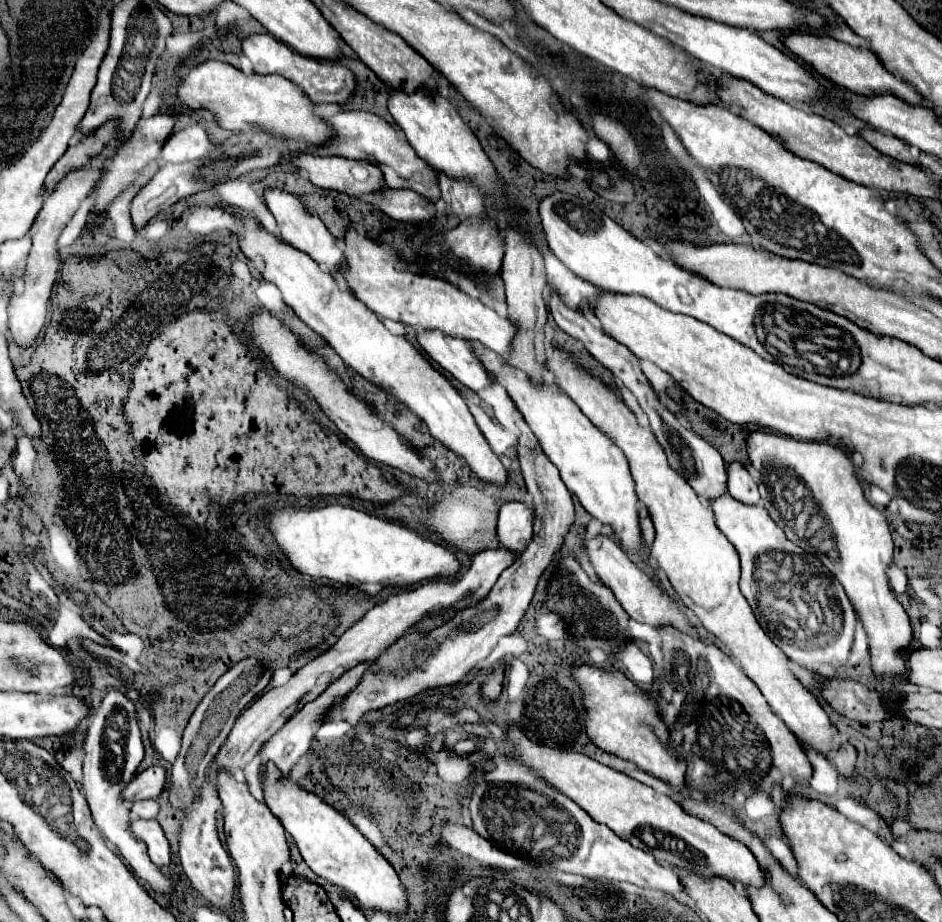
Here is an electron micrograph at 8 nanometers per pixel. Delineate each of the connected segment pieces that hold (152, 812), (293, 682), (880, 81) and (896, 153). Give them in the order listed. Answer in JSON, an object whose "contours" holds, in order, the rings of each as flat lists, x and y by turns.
{"contours":[[[155,800,133,802,131,806,131,816,137,816,137,818,155,818,157,812,159,812,159,804]],[[495,548,495,550,483,550,479,554,475,554,471,568,459,578,459,580,435,580,435,582,425,582,421,584,417,590,403,590,391,598,387,598,383,604,377,604,375,608,371,608,355,626,351,626,331,648,327,648,325,652,321,652,317,658,313,658,311,662,307,662,303,668,299,668,287,684,279,686,279,688,271,688,269,692,265,692,259,700,255,700,249,708,245,708,229,738,225,740,225,744,221,746,221,750,217,752,215,760,211,762,211,770,209,776,215,778,217,768,229,770,231,775,239,782,245,782,244,768,255,758,255,754,261,750,261,746,293,716,297,714,307,702,315,700,329,684,331,680,337,680,345,670,353,668,355,664,363,662,363,660,371,660,377,658,383,650,387,650,391,644,397,642,397,638,405,636,409,628,413,628,423,616,427,614,437,614,443,612,445,608,463,608,465,604,475,604,481,602,489,590,493,588,495,580,501,576,501,572,505,568,509,568,513,562,517,560,517,556,507,550,507,548]],[[791,32,787,36,781,36,781,42,787,46,789,52,799,56,803,62,807,62,811,68,815,68,823,78,835,82,837,86,843,86,851,92,863,94,863,96,877,96,877,94,893,94,901,100,909,100,911,104,923,104,923,98,903,80,889,74,879,58,867,50,867,48,855,48,851,44,833,40,823,34,811,34,811,32]],[[863,128,859,130,859,136,863,136,869,144,873,144,873,148,879,148,879,152,895,158,895,160,907,160,911,164,919,164,919,160,909,152,907,144,899,138,881,134,879,130,871,130,871,128]]]}

